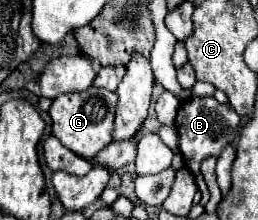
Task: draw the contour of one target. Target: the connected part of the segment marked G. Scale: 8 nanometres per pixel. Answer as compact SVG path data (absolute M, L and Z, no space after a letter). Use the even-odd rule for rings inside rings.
M87 88L83 92L71 92L71 94L61 94L59 98L53 100L49 108L49 116L53 120L51 132L59 142L79 154L81 158L91 160L99 150L103 150L111 142L111 130L113 130L113 120L115 120L115 104L117 104L117 94L103 90L103 88Z

